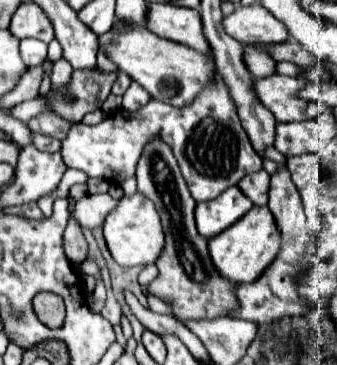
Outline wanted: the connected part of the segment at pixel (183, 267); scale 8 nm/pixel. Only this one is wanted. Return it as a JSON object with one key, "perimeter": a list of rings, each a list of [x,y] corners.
{"perimeter":[[[158,136],[144,146],[144,152],[136,166],[136,178],[138,190],[156,204],[166,234],[166,248],[156,262],[158,278],[148,286],[148,292],[158,298],[172,300],[170,306],[174,314],[182,320],[226,316],[228,310],[238,306],[234,286],[216,272],[208,254],[208,244],[198,234],[194,224],[196,200],[188,192],[186,180],[182,178],[182,172],[172,150]]]}

